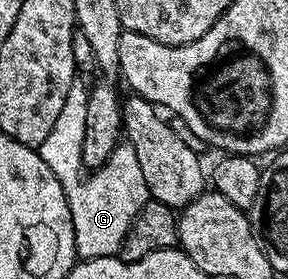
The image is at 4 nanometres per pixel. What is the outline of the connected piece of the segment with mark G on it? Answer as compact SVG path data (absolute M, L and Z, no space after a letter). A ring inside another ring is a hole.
M75 82L72 90L68 90L68 98L64 98L64 110L60 110L60 118L56 118L48 138L44 138L36 151L44 158L44 162L48 162L48 170L56 174L68 198L78 256L82 260L95 260L118 255L124 242L124 234L128 234L128 226L132 226L132 218L140 214L147 200L151 199L151 194L144 182L140 162L136 159L136 150L132 150L128 142L119 143L118 149L108 158L108 162L93 169L87 175L90 176L87 180L82 180L82 143L87 95L87 85Z

